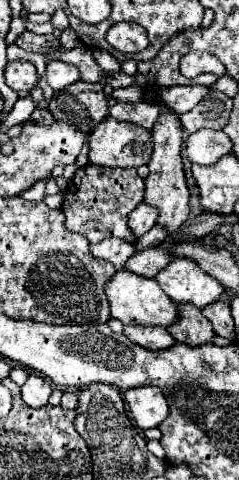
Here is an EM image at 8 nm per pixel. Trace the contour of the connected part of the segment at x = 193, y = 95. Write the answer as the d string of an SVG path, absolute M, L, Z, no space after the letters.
M188 85L188 87L168 87L168 89L154 89L156 97L162 97L168 107L172 107L178 115L192 111L208 93L210 87L204 85Z

